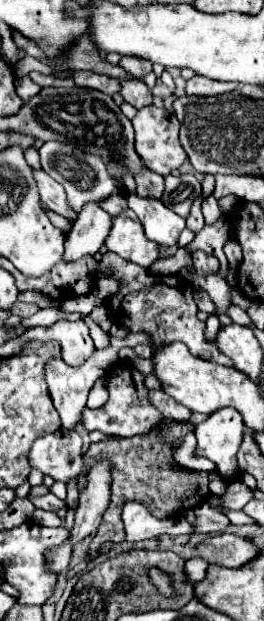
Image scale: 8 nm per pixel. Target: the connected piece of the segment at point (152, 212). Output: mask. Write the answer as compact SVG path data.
M129 195L129 209L133 209L135 215L139 217L147 239L163 247L177 245L179 235L185 229L183 217L167 209L157 199L143 199L137 195Z

